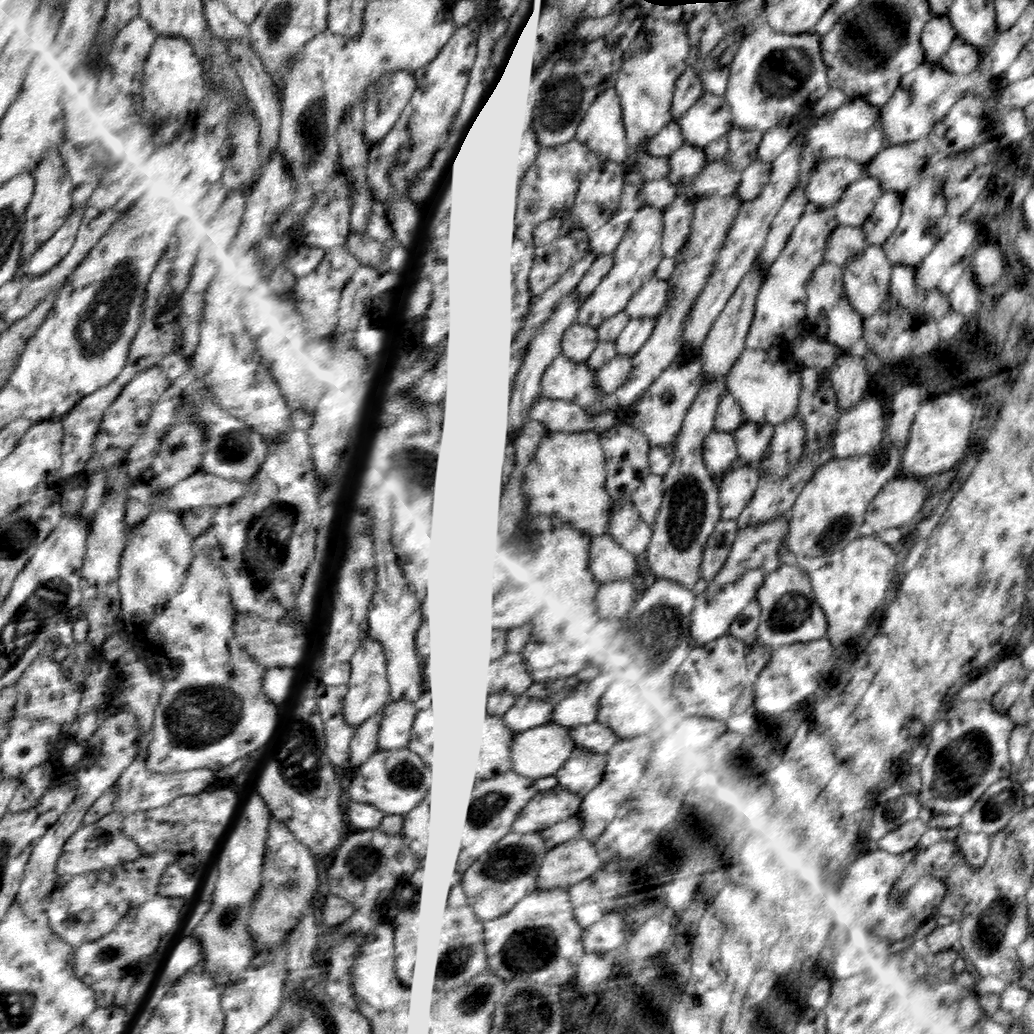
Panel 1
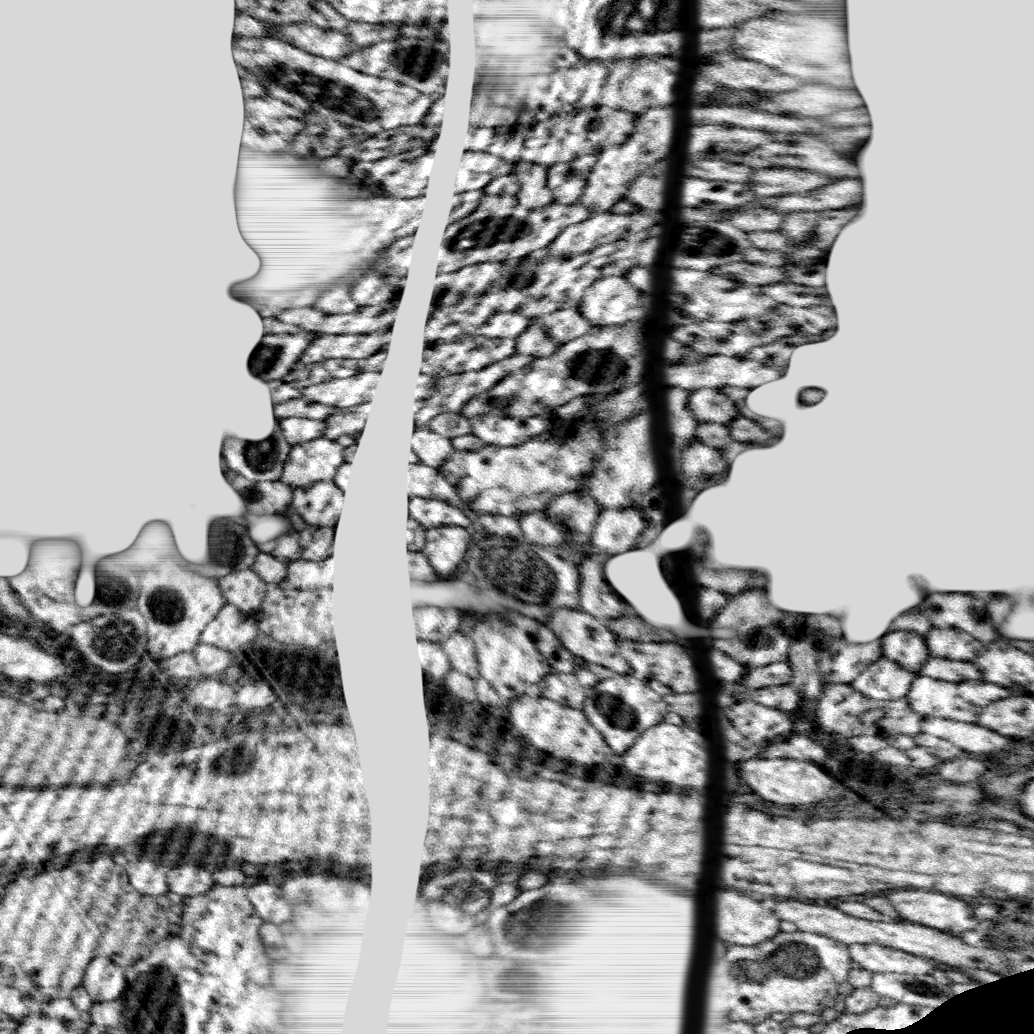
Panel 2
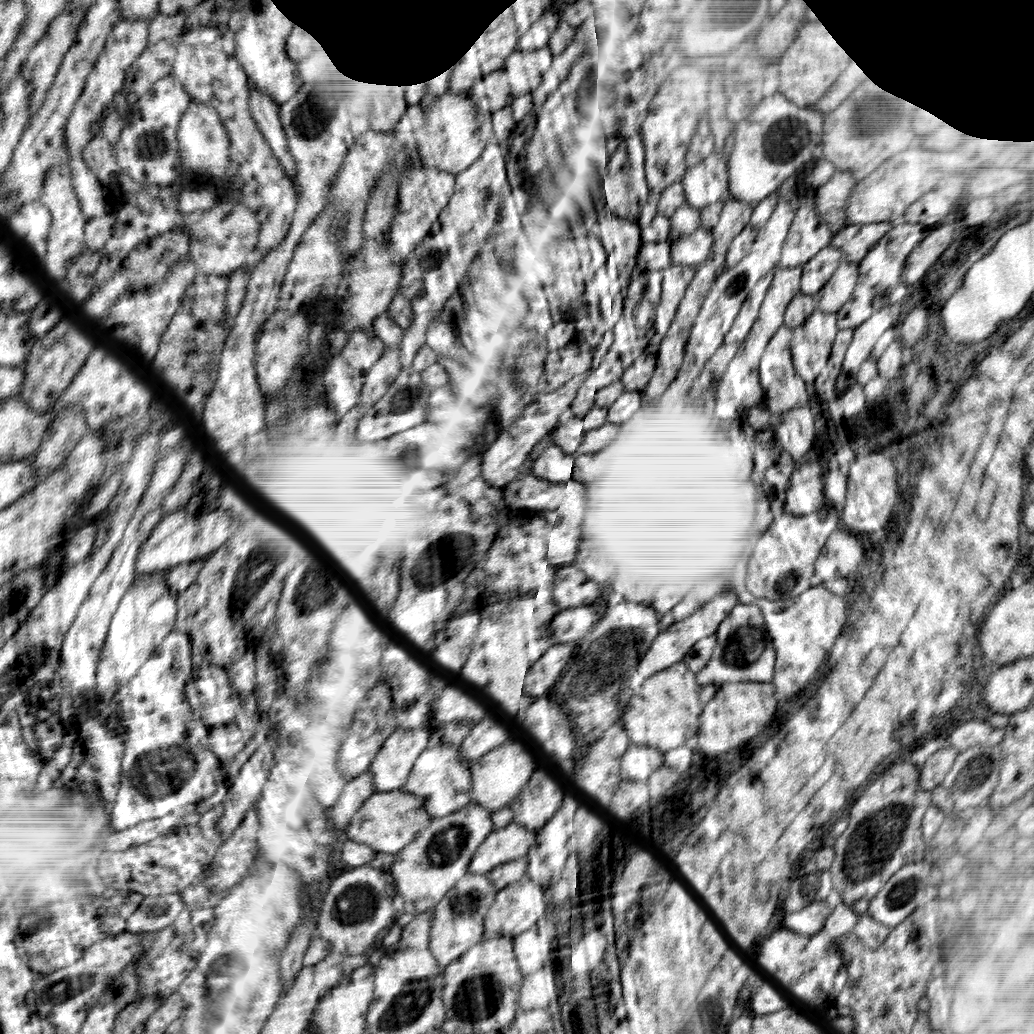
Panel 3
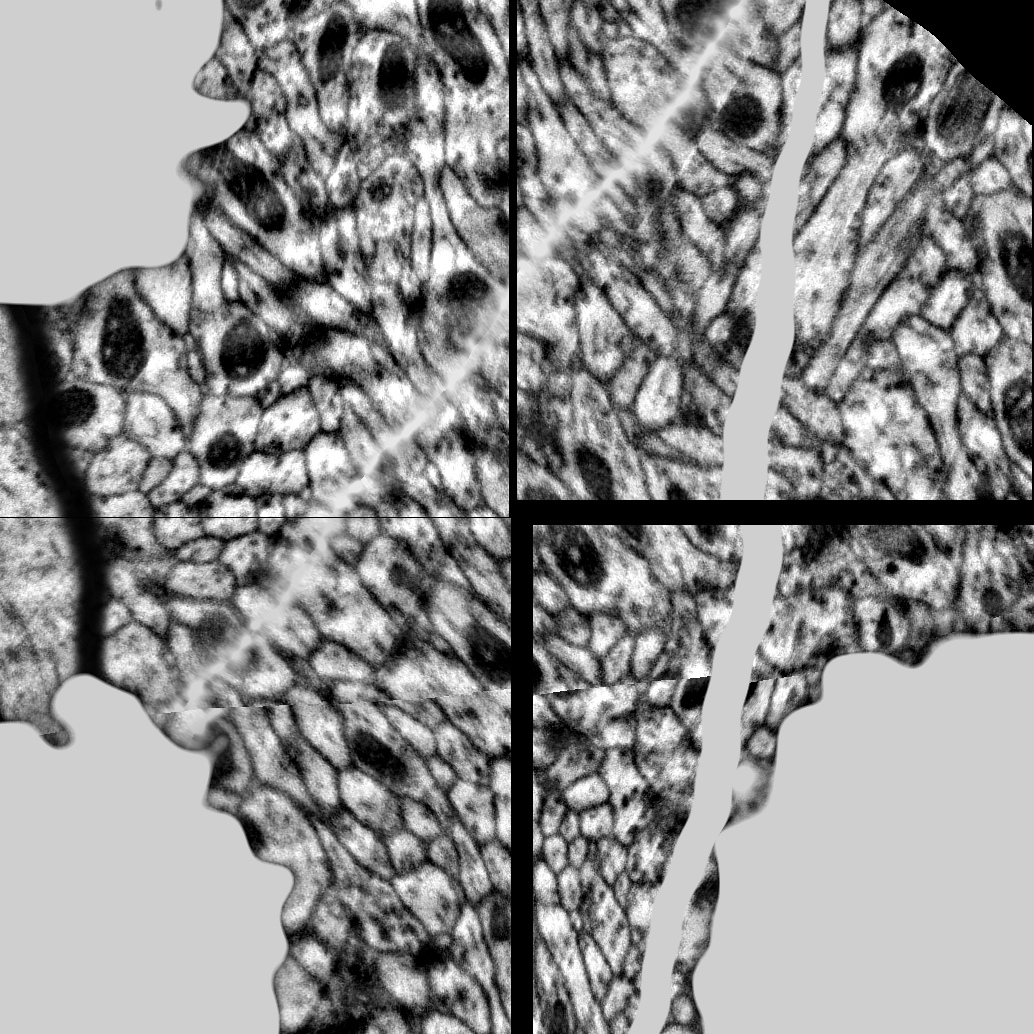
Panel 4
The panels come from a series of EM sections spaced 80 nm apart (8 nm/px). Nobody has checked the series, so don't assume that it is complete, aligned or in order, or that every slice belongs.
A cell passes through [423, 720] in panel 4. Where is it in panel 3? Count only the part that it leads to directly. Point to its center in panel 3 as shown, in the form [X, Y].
[591, 559]

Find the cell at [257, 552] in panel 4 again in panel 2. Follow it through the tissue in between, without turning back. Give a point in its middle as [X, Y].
[429, 514]

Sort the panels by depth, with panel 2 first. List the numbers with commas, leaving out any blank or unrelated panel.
2, 1, 3, 4

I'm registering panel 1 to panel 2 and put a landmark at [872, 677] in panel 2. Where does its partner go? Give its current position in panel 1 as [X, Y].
[863, 293]

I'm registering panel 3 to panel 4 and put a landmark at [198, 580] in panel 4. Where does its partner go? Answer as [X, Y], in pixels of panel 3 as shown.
[547, 733]

